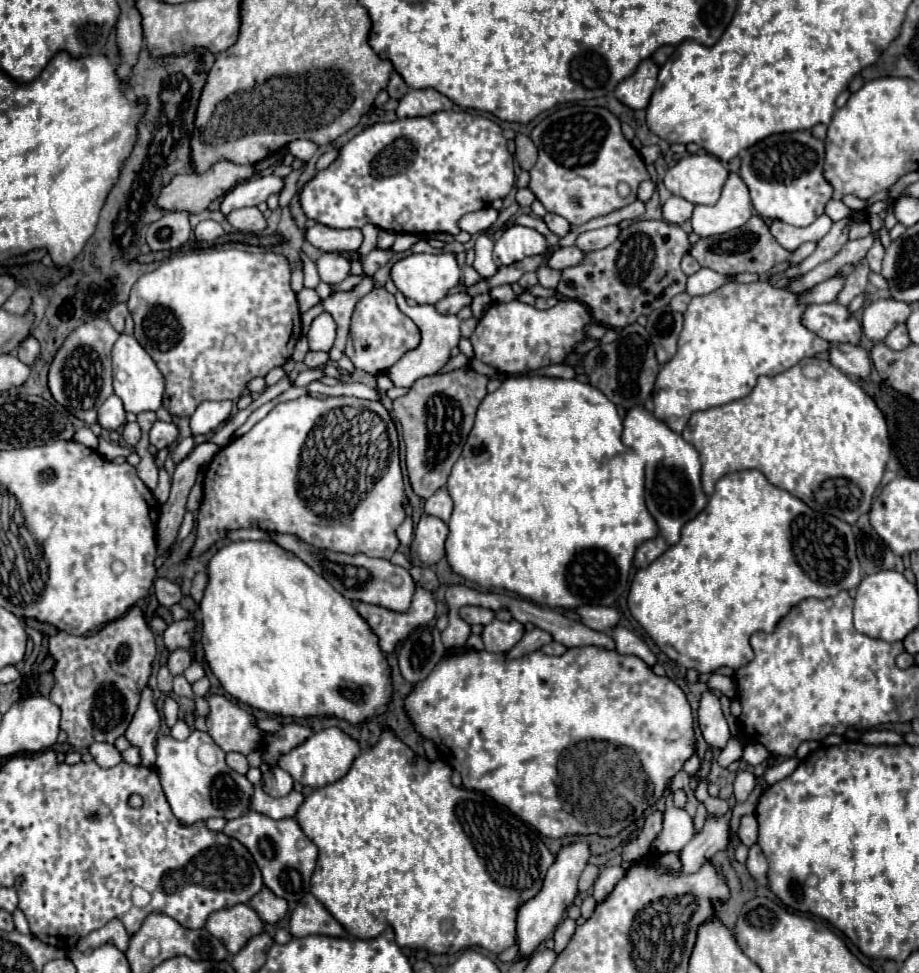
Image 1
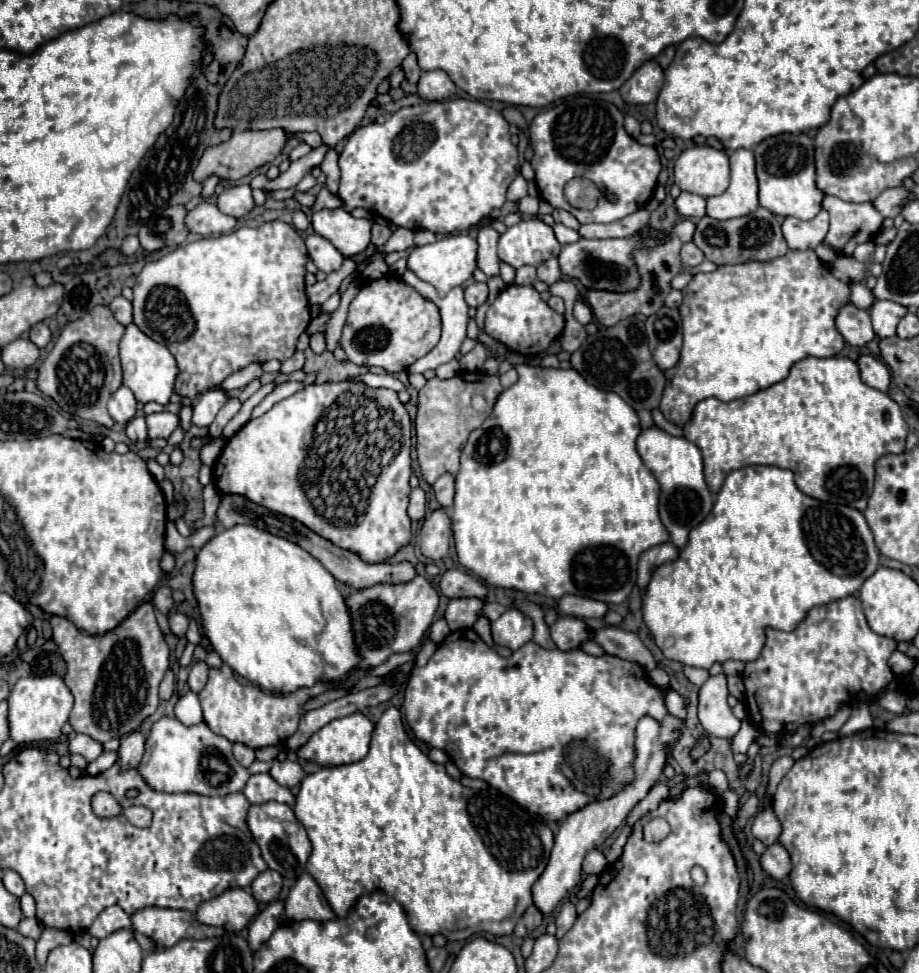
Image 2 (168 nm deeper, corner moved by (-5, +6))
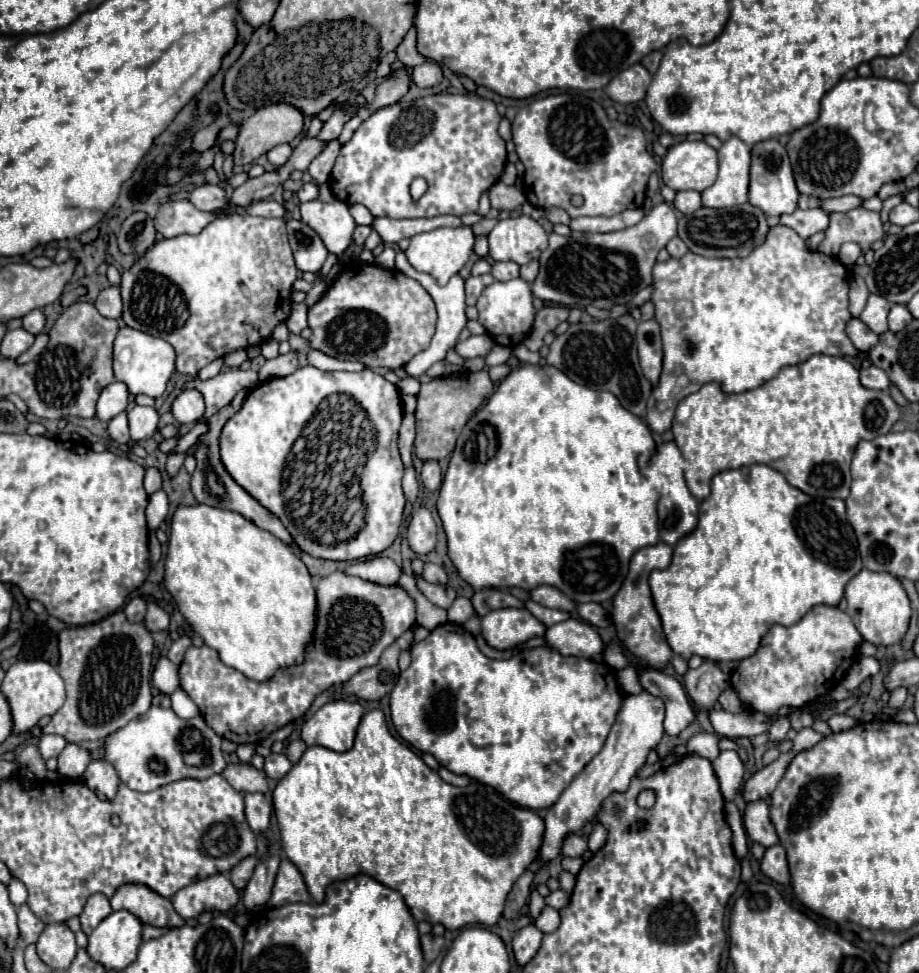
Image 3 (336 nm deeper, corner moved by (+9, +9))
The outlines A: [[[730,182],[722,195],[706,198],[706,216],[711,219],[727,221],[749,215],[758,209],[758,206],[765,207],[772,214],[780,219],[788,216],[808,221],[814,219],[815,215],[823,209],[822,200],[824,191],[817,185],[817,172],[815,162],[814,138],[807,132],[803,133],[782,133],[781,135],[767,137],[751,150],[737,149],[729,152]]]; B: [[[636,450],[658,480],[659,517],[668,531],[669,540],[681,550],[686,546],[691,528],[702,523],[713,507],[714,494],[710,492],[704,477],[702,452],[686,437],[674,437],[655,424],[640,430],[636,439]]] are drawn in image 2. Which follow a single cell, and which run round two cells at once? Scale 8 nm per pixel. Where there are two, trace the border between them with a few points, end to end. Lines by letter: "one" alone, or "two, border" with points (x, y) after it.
A: two, border (752, 149), (755, 177), (759, 205)
B: one

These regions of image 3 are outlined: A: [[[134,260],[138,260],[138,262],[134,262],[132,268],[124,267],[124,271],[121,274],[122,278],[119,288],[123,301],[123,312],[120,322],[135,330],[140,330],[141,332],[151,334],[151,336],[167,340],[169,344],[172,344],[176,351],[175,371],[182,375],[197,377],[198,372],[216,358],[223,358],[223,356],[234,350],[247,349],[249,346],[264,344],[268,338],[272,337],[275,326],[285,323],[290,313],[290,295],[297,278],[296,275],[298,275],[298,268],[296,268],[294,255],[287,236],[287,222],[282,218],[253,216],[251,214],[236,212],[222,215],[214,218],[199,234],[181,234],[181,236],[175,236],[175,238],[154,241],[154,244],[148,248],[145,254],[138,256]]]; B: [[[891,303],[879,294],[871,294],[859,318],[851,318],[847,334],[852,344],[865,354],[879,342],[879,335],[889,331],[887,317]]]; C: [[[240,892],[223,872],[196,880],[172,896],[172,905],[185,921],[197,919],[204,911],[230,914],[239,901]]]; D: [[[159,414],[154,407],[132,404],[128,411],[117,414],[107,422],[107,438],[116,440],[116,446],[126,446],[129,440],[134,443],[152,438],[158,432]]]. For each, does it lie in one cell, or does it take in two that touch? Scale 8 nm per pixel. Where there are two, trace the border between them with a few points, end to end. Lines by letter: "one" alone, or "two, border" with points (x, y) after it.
A: one
B: two, border (858, 319), (861, 319), (873, 331), (879, 334)
C: one
D: two, border (127, 411), (126, 417), (130, 439)

